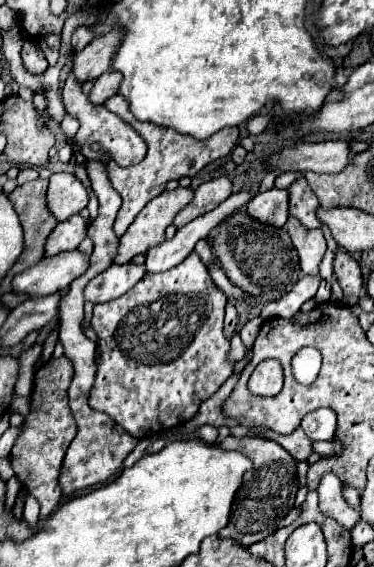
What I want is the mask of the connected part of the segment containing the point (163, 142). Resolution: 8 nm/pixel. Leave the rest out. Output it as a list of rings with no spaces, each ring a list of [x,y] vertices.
[[[113,95],[103,105],[111,113],[119,115],[121,119],[125,119],[135,131],[139,131],[141,137],[145,139],[147,147],[149,147],[145,159],[139,165],[135,165],[135,167],[119,167],[113,159],[109,159],[109,163],[107,163],[107,171],[109,171],[113,189],[123,199],[123,205],[121,205],[121,209],[117,213],[115,225],[113,225],[113,231],[115,231],[117,237],[121,237],[127,231],[127,227],[133,223],[133,219],[137,217],[137,213],[145,207],[145,203],[151,201],[153,197],[157,197],[165,189],[167,181],[179,179],[179,177],[185,177],[185,175],[193,177],[207,163],[211,163],[211,161],[215,161],[219,157],[225,157],[237,145],[237,137],[239,137],[239,129],[237,127],[227,127],[227,131],[211,135],[205,141],[197,141],[197,139],[193,139],[189,135],[177,135],[173,129],[159,127],[155,123],[141,123],[141,121],[137,121],[135,115],[129,109],[129,103],[125,99],[121,99],[121,95]]]

